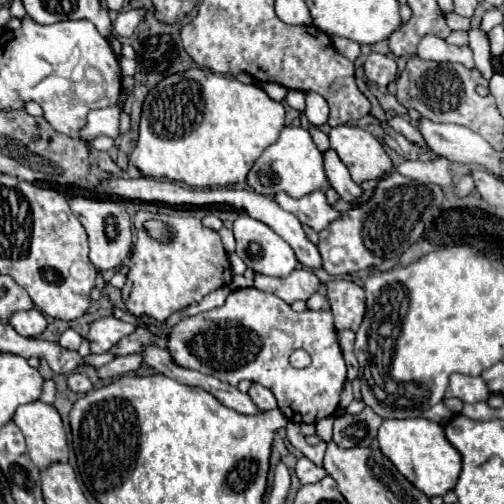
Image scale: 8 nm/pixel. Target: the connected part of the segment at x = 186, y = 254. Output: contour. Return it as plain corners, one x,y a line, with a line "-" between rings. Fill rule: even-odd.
138,211
134,217
138,241
130,255
130,263
128,263
130,271
126,275
126,285
122,287
122,301
134,317
146,313
156,317
158,321
164,321
180,307
194,305
210,291
230,283
232,279
230,265
220,235
216,231
202,227
200,219
196,217
168,215
168,223
176,229
176,241
162,245
156,243
152,237
148,237
148,233
144,231
142,223
148,217
150,217
148,211

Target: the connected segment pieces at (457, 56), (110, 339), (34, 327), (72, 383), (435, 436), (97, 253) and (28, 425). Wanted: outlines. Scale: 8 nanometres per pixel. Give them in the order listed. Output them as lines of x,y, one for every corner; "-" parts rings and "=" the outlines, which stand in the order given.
426,35
420,43
418,43
418,57
420,59
428,59
428,61
436,61
436,63
464,63
466,67
472,67
472,51
470,47
456,47
456,45
448,45
444,39
434,37
434,35
=
116,317
98,319
90,325
90,331
86,335
86,339
90,343
90,351
92,353
106,353
118,339
130,335
134,329
136,329
136,325
120,321
=
28,309
28,311
14,311
10,317
12,327
20,333
20,335
28,335
28,337
36,337
46,329
46,319
40,311
36,309
=
70,373
68,375
68,387
76,393
86,393
92,389
92,383
88,377
84,377
82,373
=
422,417
416,419
384,419
378,429
378,443
382,453
396,465
396,469
426,497
444,497
454,489
462,459
460,453
444,439
444,427
=
76,195
70,199
70,207
88,233
90,261
94,263
94,267
98,267
102,271
120,267
122,261
130,255
130,247
132,247
132,225
130,225
130,217
124,209
124,203
112,201
112,199
92,199
92,197
=
42,401
20,405
14,413
14,423
24,433
28,453
38,469
56,459
68,461
68,439
54,405

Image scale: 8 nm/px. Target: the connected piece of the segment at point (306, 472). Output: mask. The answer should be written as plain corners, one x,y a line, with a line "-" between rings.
300,457
298,465
296,465
296,475
298,475
300,483
306,485
306,483
316,483
322,477
326,477
326,471
322,467
316,467
308,457

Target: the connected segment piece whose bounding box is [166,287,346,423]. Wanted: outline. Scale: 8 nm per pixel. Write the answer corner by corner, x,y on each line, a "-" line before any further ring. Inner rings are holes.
256,287
232,291
226,303
212,313
198,313
192,317
184,317
180,323
172,327
166,347
172,355
172,361
184,369
194,369
204,375
212,375
234,387
242,379
268,387
274,393
280,411
286,415
288,421
294,423
316,423
324,417
334,415
340,401
340,391
346,381
346,365
342,349
336,339
332,313
310,309
296,313
288,303
284,303
274,293
264,293
-
296,349
304,349
312,357
312,363
306,369
294,369
290,365
288,359

